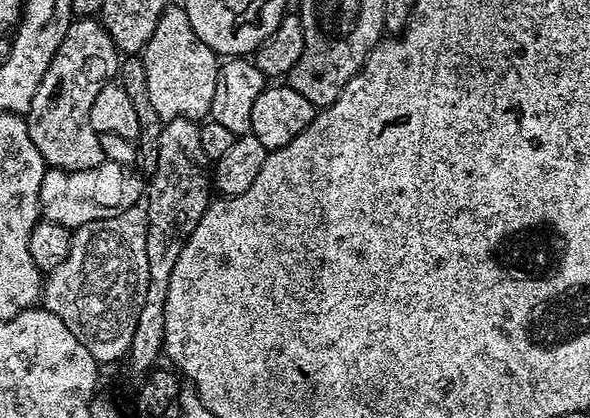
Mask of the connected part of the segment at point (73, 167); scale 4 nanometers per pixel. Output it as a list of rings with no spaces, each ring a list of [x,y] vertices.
[[[80,17],[68,27],[58,53],[46,69],[46,77],[30,101],[26,116],[30,141],[38,147],[38,153],[49,168],[57,171],[89,171],[105,162],[99,134],[91,127],[90,109],[98,91],[118,71],[118,52],[104,26],[92,17]]]

